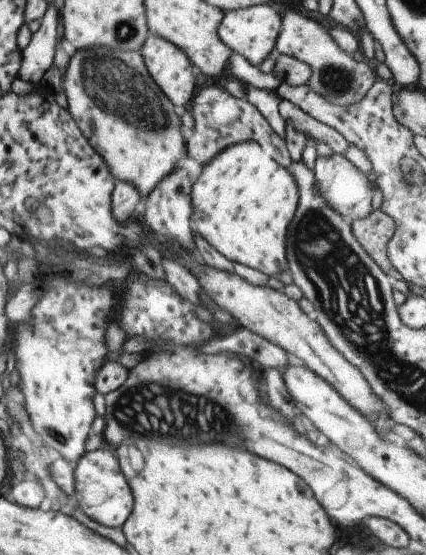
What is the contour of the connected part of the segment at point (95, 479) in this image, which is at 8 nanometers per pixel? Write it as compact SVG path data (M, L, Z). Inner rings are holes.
M99 448L82 454L71 471L73 475L73 499L90 521L104 527L120 528L133 506L133 497L120 471L117 459L106 449Z

